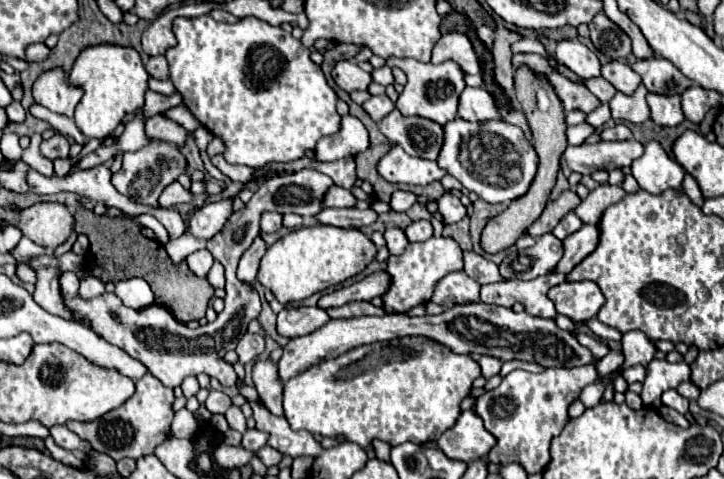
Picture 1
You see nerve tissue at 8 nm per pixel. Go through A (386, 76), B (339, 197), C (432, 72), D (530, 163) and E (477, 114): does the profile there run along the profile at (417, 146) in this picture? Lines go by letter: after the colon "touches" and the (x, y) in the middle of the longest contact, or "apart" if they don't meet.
A: apart
B: apart
C: touches (418, 115)
D: touches (443, 142)
E: apart

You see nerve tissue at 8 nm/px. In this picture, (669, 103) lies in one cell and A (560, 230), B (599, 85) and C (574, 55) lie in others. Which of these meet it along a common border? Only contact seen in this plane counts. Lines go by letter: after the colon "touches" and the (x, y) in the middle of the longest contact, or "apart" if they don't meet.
A: apart
B: apart
C: apart

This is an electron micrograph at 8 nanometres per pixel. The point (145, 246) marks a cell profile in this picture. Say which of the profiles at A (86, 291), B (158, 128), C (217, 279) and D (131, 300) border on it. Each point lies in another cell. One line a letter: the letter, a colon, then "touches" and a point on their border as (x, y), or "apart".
A: touches (98, 277)
B: apart
C: touches (210, 282)
D: touches (141, 278)

